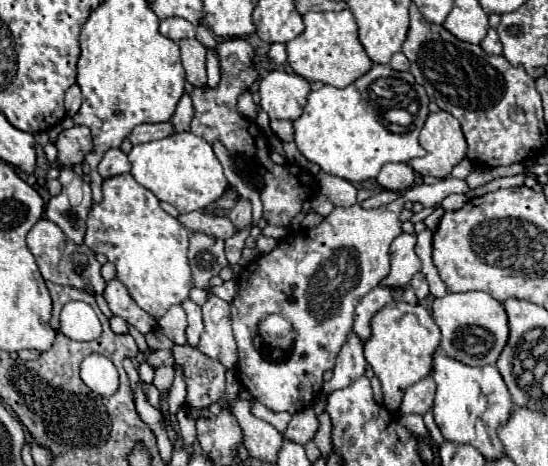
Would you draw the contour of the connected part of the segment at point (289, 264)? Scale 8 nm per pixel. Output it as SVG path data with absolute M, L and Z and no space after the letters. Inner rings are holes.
M447 178L439 184L427 186L427 184L417 184L397 196L391 204L365 210L359 204L341 208L337 206L325 220L315 226L315 228L299 228L279 240L279 244L269 252L261 254L255 262L247 264L237 278L239 284L239 294L231 302L231 324L233 324L233 334L239 346L239 364L237 364L237 374L243 386L257 398L257 402L265 404L273 412L289 412L295 414L301 408L313 406L317 396L321 394L323 388L323 372L331 370L337 358L337 352L347 340L347 334L353 328L353 314L355 306L359 300L373 290L375 286L381 284L381 280L389 274L389 246L391 242L401 234L401 220L399 214L403 210L405 202L423 202L423 206L437 206L443 202L443 198L451 194L469 194L471 188L467 186L465 180L457 178ZM267 314L281 314L285 316L293 328L295 328L295 344L289 354L283 354L277 362L271 358L265 358L265 354L255 348L255 336L257 336L257 324L267 316Z

